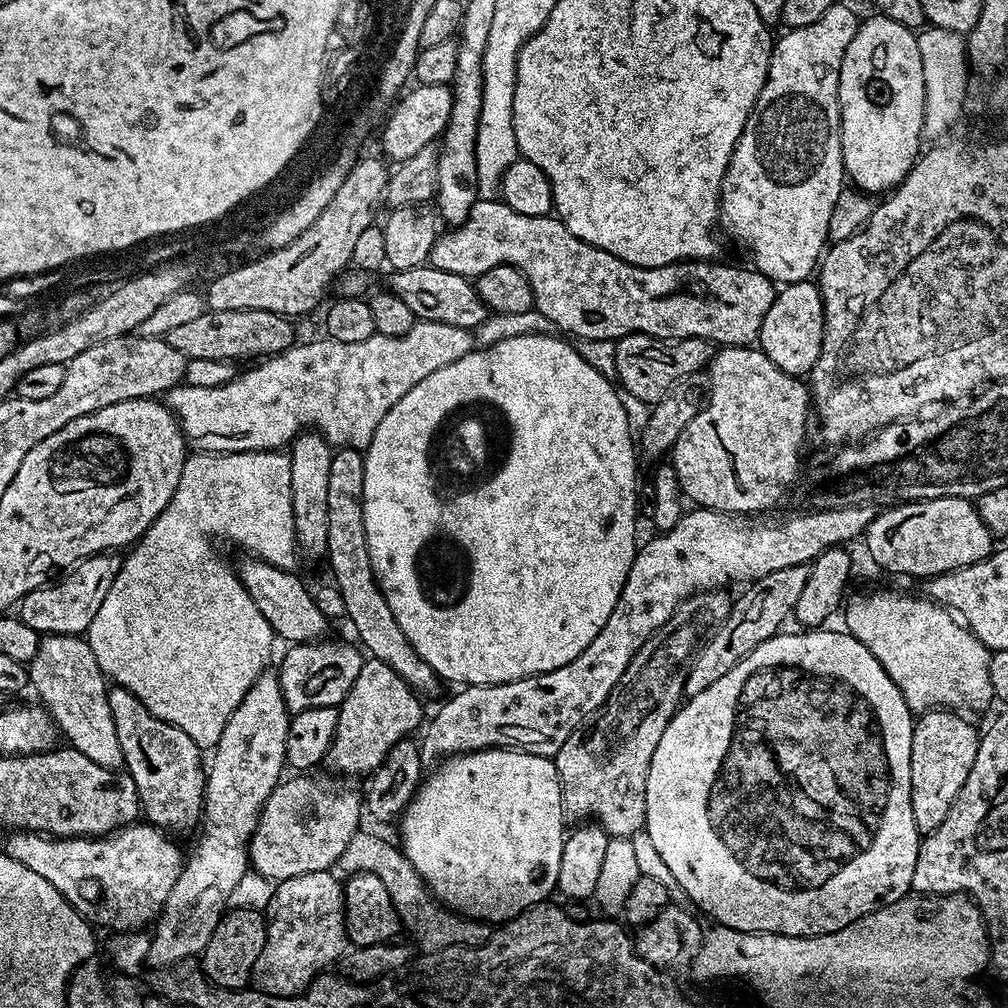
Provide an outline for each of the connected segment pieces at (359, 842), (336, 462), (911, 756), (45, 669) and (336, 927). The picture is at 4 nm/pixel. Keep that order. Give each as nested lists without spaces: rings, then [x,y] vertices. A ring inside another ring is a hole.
[[[361,830],[353,834],[346,850],[342,850],[342,858],[338,865],[344,874],[353,872],[369,872],[375,874],[390,893],[390,902],[394,902],[394,910],[398,910],[403,927],[408,928],[424,944],[432,948],[455,950],[461,946],[476,948],[485,944],[492,937],[493,925],[482,920],[469,920],[451,908],[445,908],[424,884],[424,879],[410,866],[408,859],[395,843],[383,840],[372,832]]]
[[[337,447],[330,458],[328,482],[326,561],[332,571],[331,579],[342,594],[346,620],[352,623],[356,631],[355,639],[373,659],[386,662],[398,674],[398,678],[402,678],[402,682],[410,685],[421,697],[438,695],[442,687],[440,676],[430,666],[426,666],[422,658],[418,658],[418,650],[414,650],[406,634],[402,634],[402,626],[398,626],[394,610],[390,610],[376,583],[370,550],[366,546],[364,452],[359,448]]]
[[[929,710],[915,717],[908,747],[908,805],[914,810],[914,826],[921,834],[942,826],[958,790],[966,783],[974,758],[978,758],[981,733],[967,718],[956,710]]]
[[[43,635],[38,653],[28,667],[29,685],[40,696],[53,723],[69,747],[100,766],[118,770],[124,765],[118,743],[117,727],[111,717],[108,680],[98,666],[97,658],[85,637],[74,635]]]
[[[331,871],[298,874],[275,885],[268,920],[268,954],[270,980],[276,983],[275,991],[285,996],[302,996],[323,972],[328,972],[350,949],[348,927],[344,921],[344,889]]]

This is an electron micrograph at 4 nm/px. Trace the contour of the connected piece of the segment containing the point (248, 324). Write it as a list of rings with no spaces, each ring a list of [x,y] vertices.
[[[226,310],[225,312],[204,311],[199,318],[193,318],[187,326],[170,330],[166,337],[168,344],[174,346],[188,360],[206,358],[207,360],[231,360],[240,362],[243,356],[267,358],[277,356],[292,347],[293,321],[287,316],[279,316],[266,310]]]

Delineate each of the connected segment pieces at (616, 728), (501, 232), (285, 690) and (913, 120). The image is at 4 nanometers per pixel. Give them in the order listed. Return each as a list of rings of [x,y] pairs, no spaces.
[[[724,590],[696,592],[690,598],[683,600],[674,610],[674,614],[670,614],[667,622],[640,647],[638,654],[634,654],[630,666],[626,666],[626,674],[622,674],[622,678],[618,678],[618,686],[614,686],[614,690],[610,690],[606,702],[602,702],[602,706],[598,706],[598,710],[594,710],[592,716],[587,716],[583,724],[574,730],[574,734],[570,734],[570,738],[566,738],[566,742],[562,742],[562,750],[556,752],[554,759],[558,770],[558,778],[560,779],[562,798],[564,799],[564,811],[571,819],[573,816],[576,822],[595,821],[608,833],[609,837],[627,836],[631,838],[636,832],[643,829],[644,819],[646,818],[646,778],[650,774],[650,762],[654,758],[654,750],[658,750],[658,742],[662,742],[662,734],[666,730],[666,726],[681,707],[682,697],[684,696],[684,679],[688,673],[688,667],[691,666],[692,660],[700,651],[701,646],[704,645],[704,641],[716,631],[720,623],[730,614],[733,597],[731,595],[727,596],[728,594]]]
[[[499,198],[494,200],[477,199],[475,206],[470,210],[470,214],[461,224],[449,227],[444,231],[437,235],[432,247],[430,263],[435,268],[438,270],[450,270],[450,274],[462,274],[469,278],[475,278],[486,274],[486,270],[494,270],[494,266],[499,264],[512,264],[530,282],[534,297],[534,308],[550,320],[553,329],[559,330],[561,333],[569,332],[569,334],[564,334],[569,337],[578,336],[577,338],[581,341],[594,339],[617,341],[622,336],[641,332],[659,340],[681,340],[682,338],[694,338],[697,336],[703,340],[712,341],[713,345],[716,346],[748,346],[759,337],[762,318],[766,318],[766,310],[770,310],[778,291],[777,285],[773,281],[767,280],[761,272],[755,271],[751,267],[745,266],[745,268],[736,269],[732,264],[716,264],[717,262],[712,260],[681,260],[679,264],[667,264],[657,268],[639,268],[630,262],[622,262],[622,258],[618,258],[598,246],[590,246],[590,242],[582,242],[582,238],[574,238],[574,234],[570,234],[570,230],[566,230],[564,223],[555,215],[531,216],[530,214],[518,214],[518,210],[510,210],[510,206]]]
[[[321,638],[307,644],[294,644],[287,650],[284,661],[278,667],[282,698],[286,702],[289,713],[310,710],[314,706],[339,706],[346,698],[350,686],[354,686],[354,678],[358,678],[358,670],[362,670],[366,656],[355,643],[347,644],[344,640],[328,640]]]
[[[872,14],[869,20],[859,21],[854,38],[850,38],[850,46],[846,46],[846,54],[842,58],[840,71],[840,133],[842,134],[842,162],[847,179],[852,180],[857,189],[865,194],[880,192],[891,193],[903,180],[906,174],[916,165],[916,158],[922,151],[920,140],[924,136],[924,59],[916,41],[917,33],[911,28],[902,26],[902,22],[894,22],[894,18],[886,18],[879,14]]]

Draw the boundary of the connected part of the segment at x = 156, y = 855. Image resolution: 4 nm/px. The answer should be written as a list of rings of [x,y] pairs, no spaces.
[[[137,822],[135,824],[127,824],[124,828],[119,828],[116,832],[109,832],[106,836],[97,836],[95,838],[90,836],[45,836],[43,832],[22,832],[19,830],[12,830],[7,833],[8,836],[2,844],[2,851],[10,858],[14,858],[14,862],[22,862],[22,866],[30,866],[30,870],[34,870],[34,874],[38,874],[42,878],[46,878],[46,882],[50,882],[50,886],[54,886],[54,890],[58,890],[58,894],[62,894],[66,898],[66,902],[70,902],[74,907],[80,911],[80,915],[85,920],[95,921],[95,916],[104,924],[109,924],[110,927],[116,928],[112,930],[140,930],[145,926],[143,924],[151,925],[153,921],[159,917],[160,912],[164,908],[166,898],[170,898],[170,890],[174,890],[174,886],[178,882],[178,874],[184,869],[184,862],[186,859],[185,853],[180,853],[180,848],[175,844],[173,837],[165,833],[164,829],[156,827],[155,824],[147,822]]]

